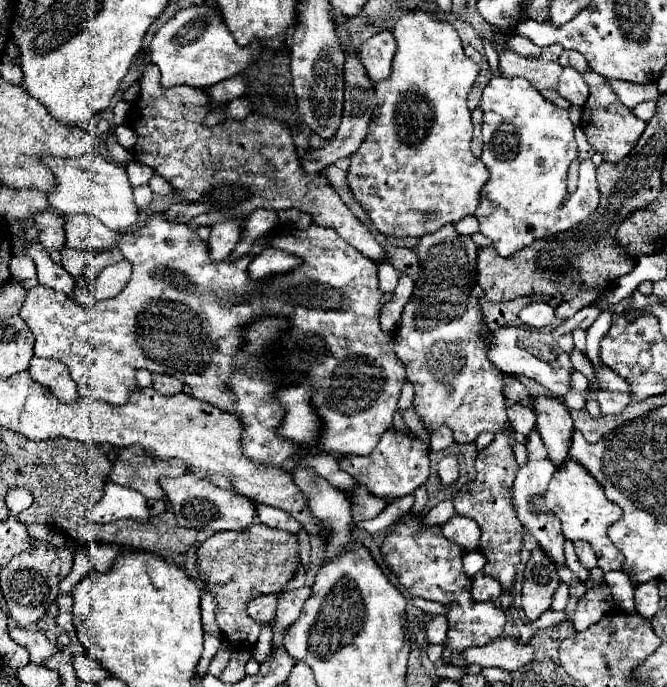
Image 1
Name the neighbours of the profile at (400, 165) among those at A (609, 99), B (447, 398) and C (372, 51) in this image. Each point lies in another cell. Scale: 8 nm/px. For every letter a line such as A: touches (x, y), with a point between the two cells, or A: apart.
A: apart
B: touches (436, 230)
C: touches (392, 58)

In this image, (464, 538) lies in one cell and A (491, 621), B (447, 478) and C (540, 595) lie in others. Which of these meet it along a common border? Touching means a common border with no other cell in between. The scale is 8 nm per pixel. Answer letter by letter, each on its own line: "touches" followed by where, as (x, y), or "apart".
A: touches (451, 540)
B: apart
C: apart

